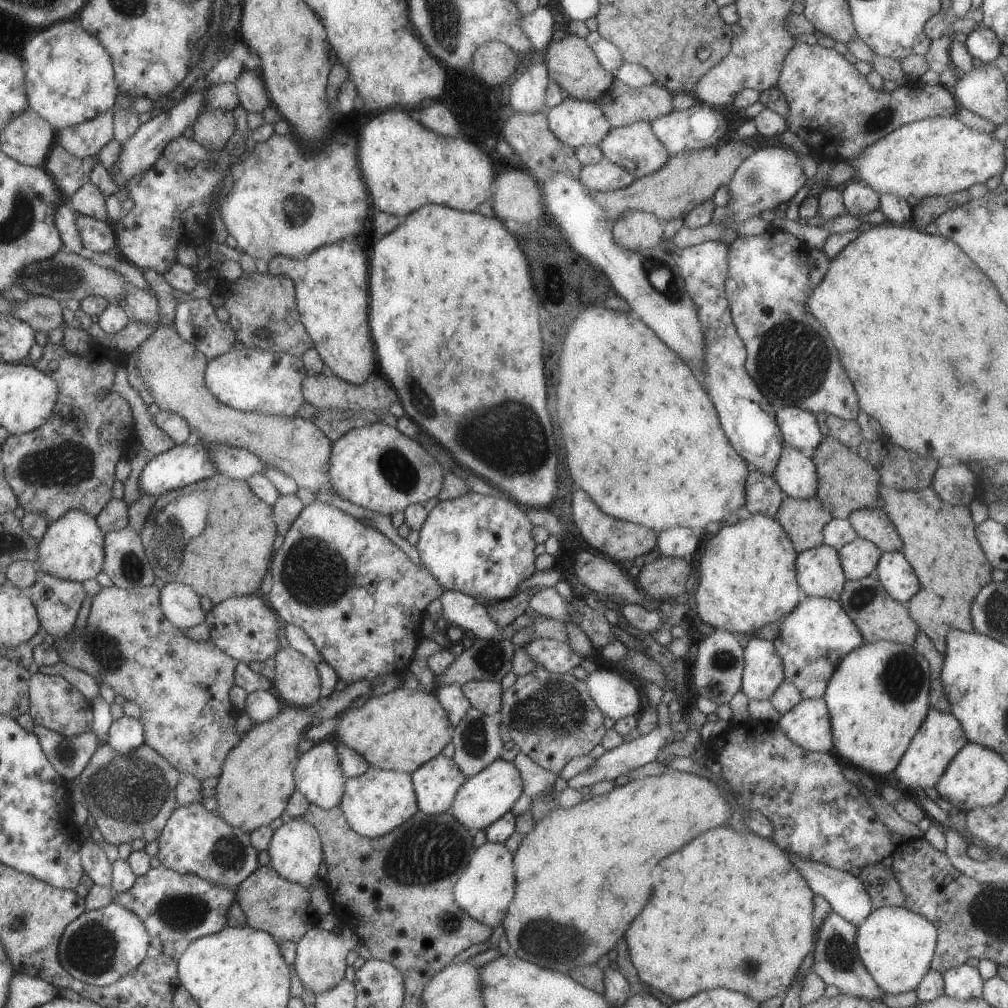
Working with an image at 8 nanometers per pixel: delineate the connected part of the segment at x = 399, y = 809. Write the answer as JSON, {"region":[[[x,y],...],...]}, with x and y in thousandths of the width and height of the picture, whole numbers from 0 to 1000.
{"region":[[[369,760],[356,771],[343,772],[342,788],[336,801],[349,823],[368,832],[381,829],[416,805],[407,767]]]}

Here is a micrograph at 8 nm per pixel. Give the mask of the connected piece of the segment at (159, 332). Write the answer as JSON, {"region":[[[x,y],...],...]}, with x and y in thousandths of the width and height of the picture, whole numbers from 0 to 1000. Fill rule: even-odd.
{"region":[[[157,321],[153,329],[134,347],[135,363],[145,385],[151,390],[152,399],[161,408],[178,411],[187,420],[191,436],[200,439],[222,439],[243,444],[253,450],[262,461],[274,463],[292,474],[297,484],[313,488],[316,484],[334,490],[327,478],[327,454],[330,448],[328,437],[310,419],[301,414],[276,414],[264,410],[237,408],[220,401],[203,380],[204,352],[191,341],[185,339],[172,322]]]}

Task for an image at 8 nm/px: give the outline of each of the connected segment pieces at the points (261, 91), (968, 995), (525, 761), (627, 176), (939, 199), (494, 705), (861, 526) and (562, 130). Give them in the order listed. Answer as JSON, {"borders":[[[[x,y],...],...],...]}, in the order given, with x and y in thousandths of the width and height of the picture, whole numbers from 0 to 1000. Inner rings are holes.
{"borders":[[[[242,68],[232,83],[235,85],[238,104],[246,112],[258,112],[260,114],[262,109],[271,103],[258,71]]],[[[956,955],[936,966],[938,988],[951,993],[975,990],[975,970],[968,959]]],[[[516,746],[510,753],[510,760],[515,764],[519,774],[518,788],[532,791],[543,786],[552,776],[552,768],[532,758],[525,750]]],[[[605,159],[577,166],[574,179],[581,187],[590,189],[610,189],[625,185],[630,175]]],[[[950,189],[948,192],[931,193],[916,196],[915,199],[906,205],[905,223],[910,226],[918,226],[938,209],[948,208],[951,204],[964,198],[965,194],[957,189]]],[[[464,676],[457,681],[467,700],[483,708],[493,711],[498,700],[498,680],[492,676]]],[[[851,505],[843,510],[841,516],[851,533],[866,538],[875,548],[896,545],[895,535],[876,505]]],[[[565,95],[542,114],[552,137],[568,148],[594,144],[608,126],[594,101]]]]}

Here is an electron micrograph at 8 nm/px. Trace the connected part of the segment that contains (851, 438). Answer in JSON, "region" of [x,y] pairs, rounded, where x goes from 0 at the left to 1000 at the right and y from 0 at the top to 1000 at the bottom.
{"region":[[[813,409],[810,415],[817,434],[830,435],[840,443],[851,446],[857,435],[855,434],[855,427],[849,417],[844,418],[831,415],[818,409]]]}

